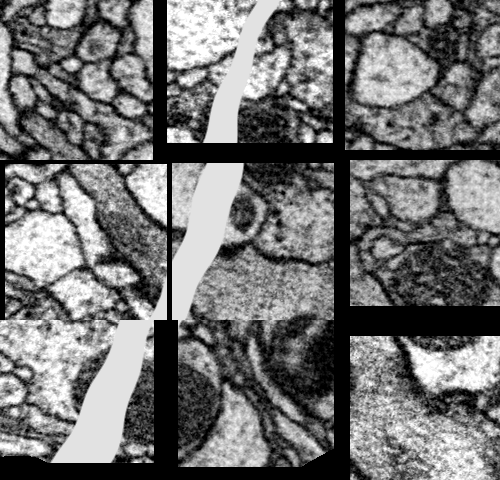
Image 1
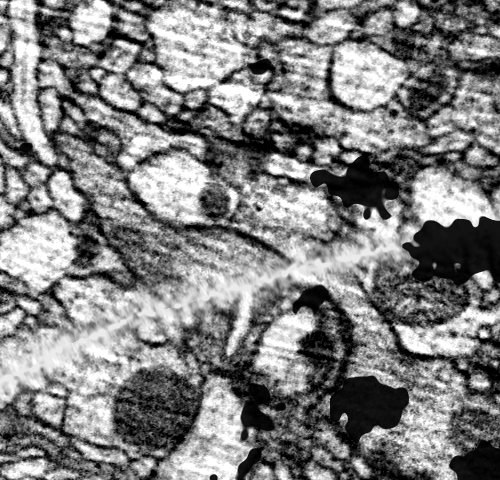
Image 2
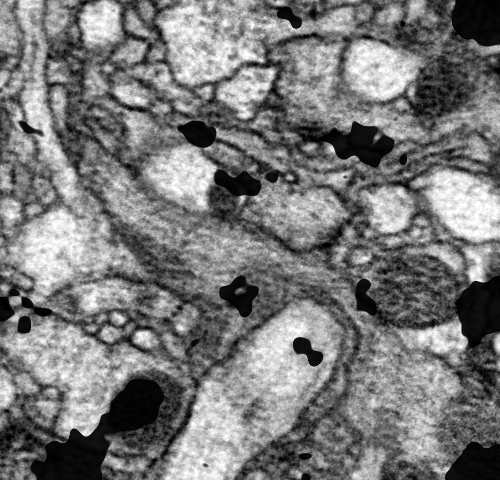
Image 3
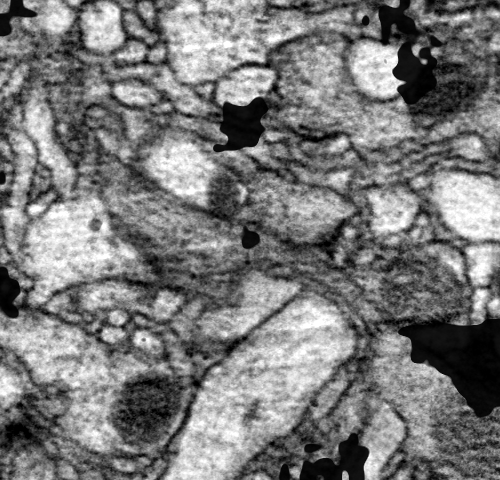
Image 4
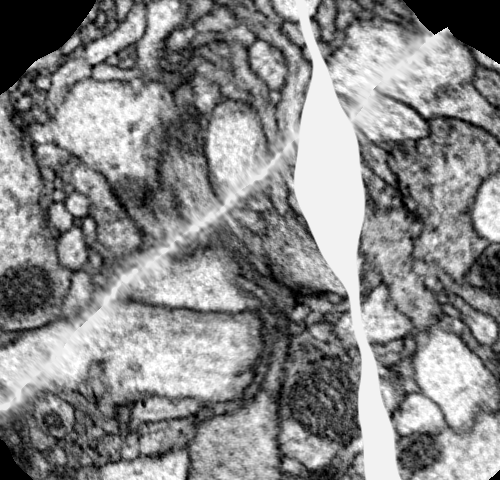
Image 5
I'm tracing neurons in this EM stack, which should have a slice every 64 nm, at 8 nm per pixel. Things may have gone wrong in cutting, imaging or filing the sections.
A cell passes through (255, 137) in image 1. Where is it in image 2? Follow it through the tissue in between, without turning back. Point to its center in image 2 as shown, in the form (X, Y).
(295, 219)

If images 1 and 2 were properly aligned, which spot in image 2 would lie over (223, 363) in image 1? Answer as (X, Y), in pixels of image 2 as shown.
(205, 367)

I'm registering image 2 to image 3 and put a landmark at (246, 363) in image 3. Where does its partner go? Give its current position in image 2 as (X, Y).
(254, 360)

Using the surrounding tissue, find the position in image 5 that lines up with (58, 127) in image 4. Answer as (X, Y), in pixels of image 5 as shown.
(176, 33)

